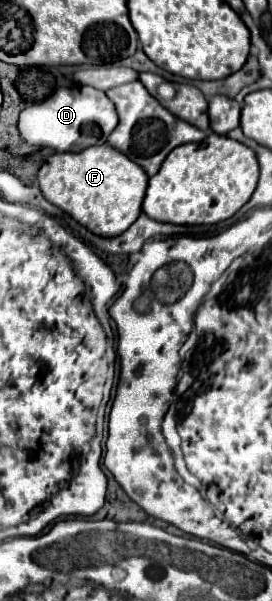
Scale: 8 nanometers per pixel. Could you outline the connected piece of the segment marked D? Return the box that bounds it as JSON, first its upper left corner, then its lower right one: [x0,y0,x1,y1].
[19,87,117,151]

